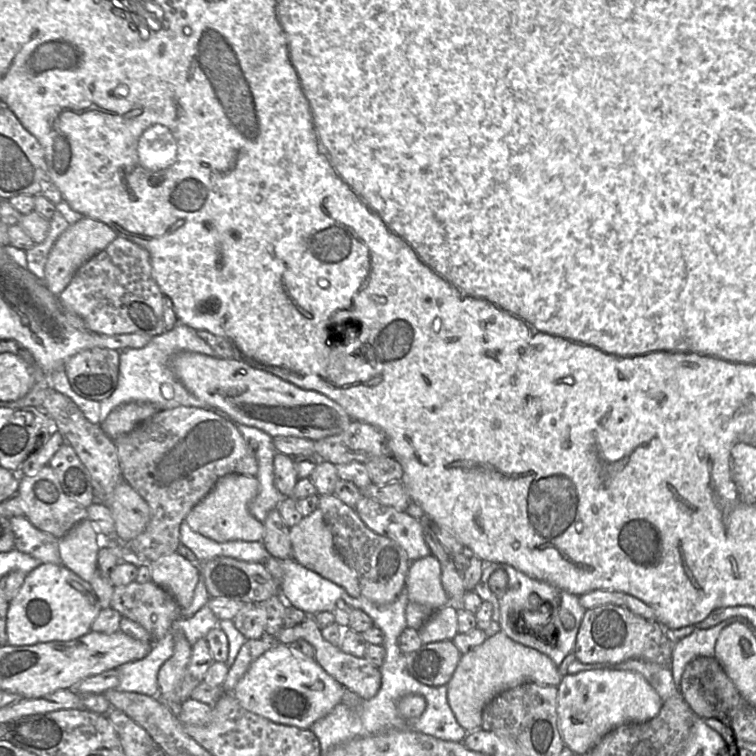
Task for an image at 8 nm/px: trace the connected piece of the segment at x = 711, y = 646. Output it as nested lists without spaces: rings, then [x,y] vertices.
[[[732,617],[708,629],[696,628],[690,635],[673,645],[670,669],[677,689],[686,665],[697,657],[715,657],[715,645],[720,633],[726,627],[739,620],[742,619]]]

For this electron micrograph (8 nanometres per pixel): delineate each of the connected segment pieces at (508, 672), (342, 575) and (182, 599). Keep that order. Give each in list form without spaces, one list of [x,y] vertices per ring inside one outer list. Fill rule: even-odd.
[[[499,631],[480,646],[463,654],[446,684],[447,699],[457,722],[467,731],[481,729],[485,705],[497,694],[525,682],[558,686],[562,676],[553,661],[541,652],[519,644]]]
[[[319,508],[310,515],[303,517],[298,524],[289,528],[289,535],[292,546],[292,558],[295,561],[323,578],[341,586],[350,596],[361,596],[357,573],[345,563],[336,551],[331,531],[326,525],[322,511]]]
[[[177,552],[150,563],[152,582],[167,590],[181,609],[191,604],[200,579],[199,564],[192,564]]]

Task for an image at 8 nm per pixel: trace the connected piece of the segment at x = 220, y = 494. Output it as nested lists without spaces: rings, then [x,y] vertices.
[[[227,474],[221,477],[211,492],[195,505],[184,521],[190,528],[219,543],[228,541],[262,541],[264,525],[249,512],[249,504],[258,493],[255,477],[241,474]]]

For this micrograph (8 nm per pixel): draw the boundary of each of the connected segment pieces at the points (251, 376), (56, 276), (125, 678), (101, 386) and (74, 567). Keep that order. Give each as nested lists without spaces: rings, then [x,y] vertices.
[[[185,351],[175,354],[170,364],[177,379],[195,397],[224,411],[237,423],[257,428],[272,438],[292,436],[317,441],[343,432],[354,420],[323,394],[301,389],[243,362]]]
[[[83,217],[68,228],[53,244],[45,265],[44,285],[54,295],[58,296],[68,286],[76,271],[90,258],[104,250],[115,238],[117,233],[105,223]]]
[[[169,632],[152,644],[152,649],[146,657],[127,662],[117,668],[120,682],[115,690],[158,697],[158,673],[161,666],[172,656],[173,651],[173,633]]]
[[[94,347],[69,358],[64,365],[72,390],[86,399],[101,402],[117,387],[120,352]]]
[[[85,519],[78,523],[59,542],[61,564],[82,579],[91,582],[98,571],[97,557],[105,537]]]

